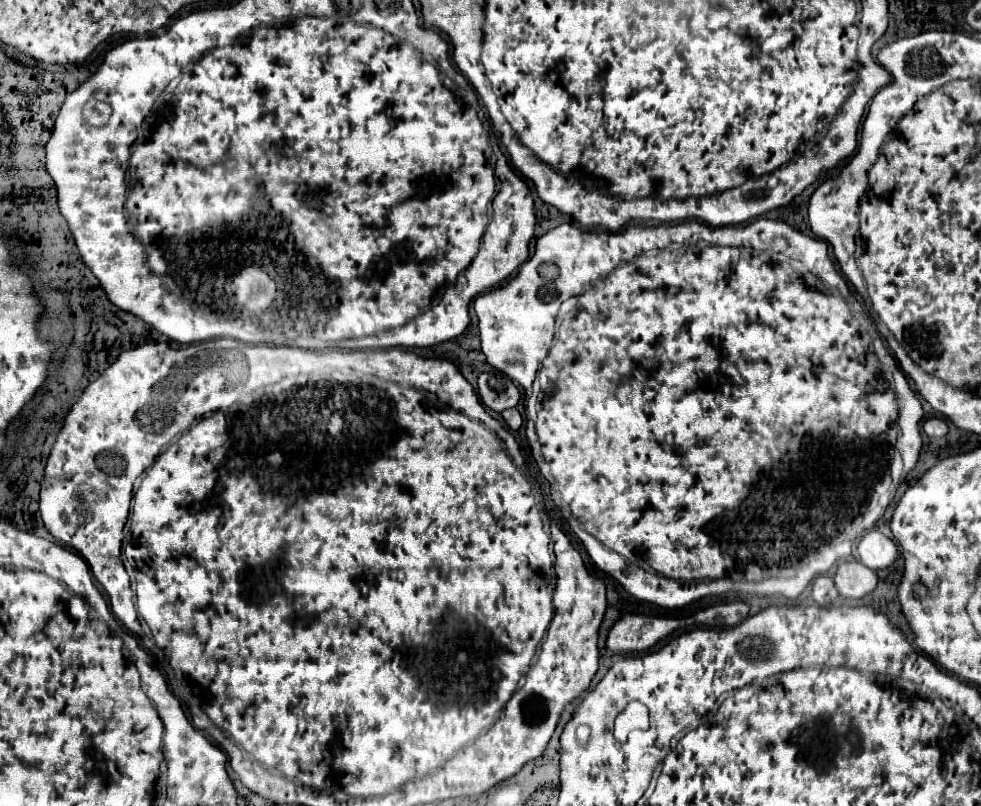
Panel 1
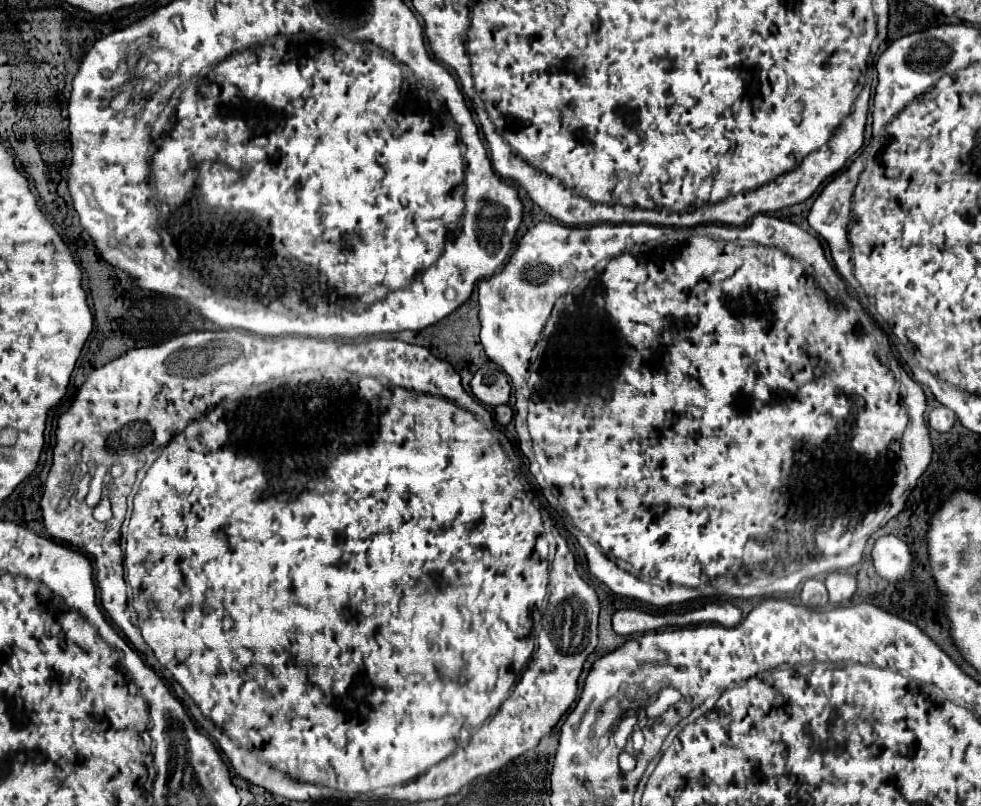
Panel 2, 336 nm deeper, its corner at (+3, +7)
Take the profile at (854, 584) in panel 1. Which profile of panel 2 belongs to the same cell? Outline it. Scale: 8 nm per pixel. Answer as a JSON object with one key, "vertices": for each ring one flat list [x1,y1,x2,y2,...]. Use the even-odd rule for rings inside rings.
{"vertices":[[834,572,834,574,828,574,826,588,830,594,830,602,840,604,840,602,846,602,854,594,856,580,844,572]]}

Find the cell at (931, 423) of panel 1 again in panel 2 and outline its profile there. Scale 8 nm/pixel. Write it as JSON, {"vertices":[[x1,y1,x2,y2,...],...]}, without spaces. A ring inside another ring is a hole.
{"vertices":[[938,406,938,408,934,408,934,410,930,412,928,422,930,422,930,426,932,426,934,430,938,430,938,432,948,432,948,430,954,426,956,416,954,416,954,412,952,412,950,408]]}

